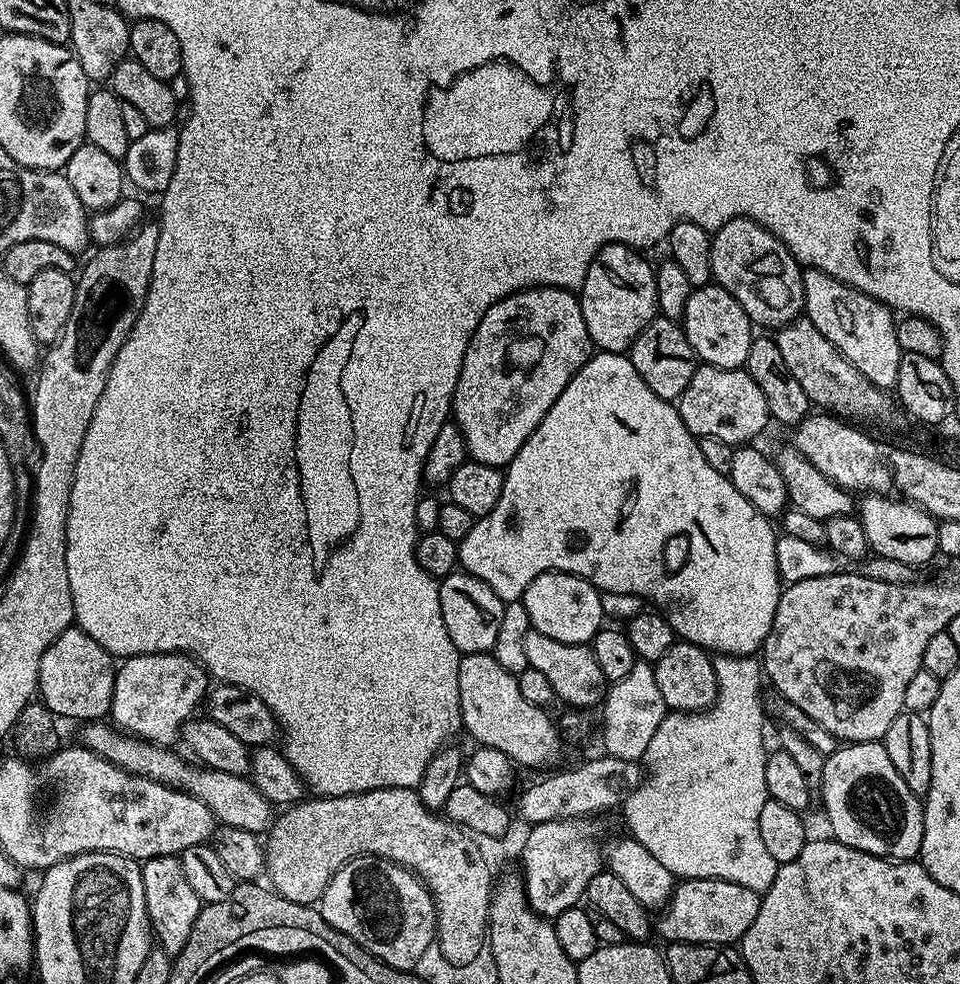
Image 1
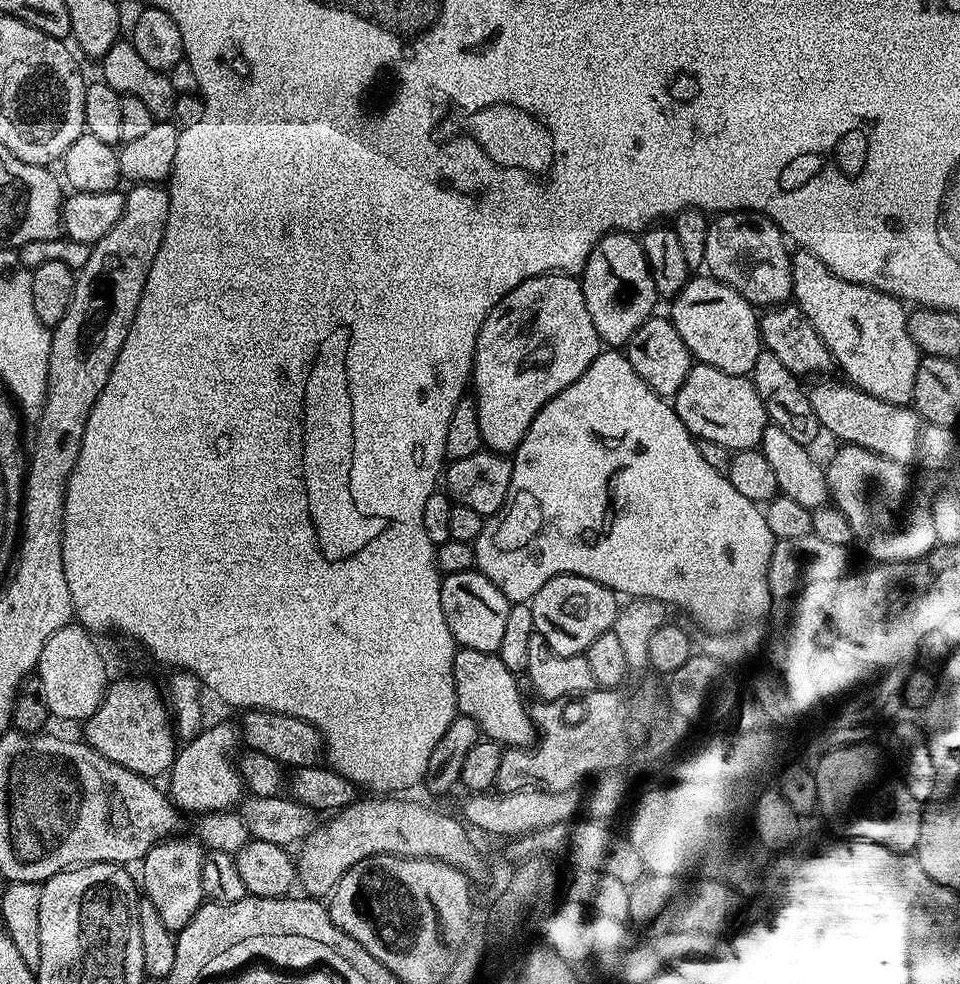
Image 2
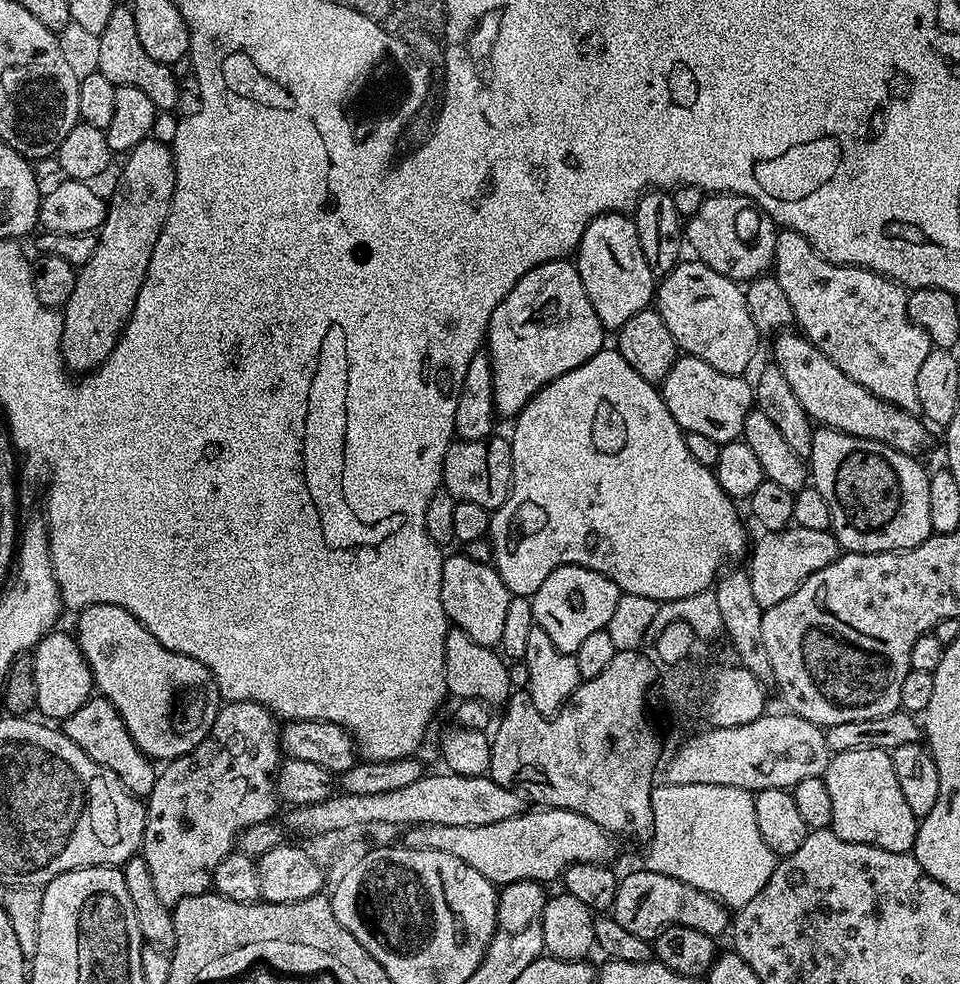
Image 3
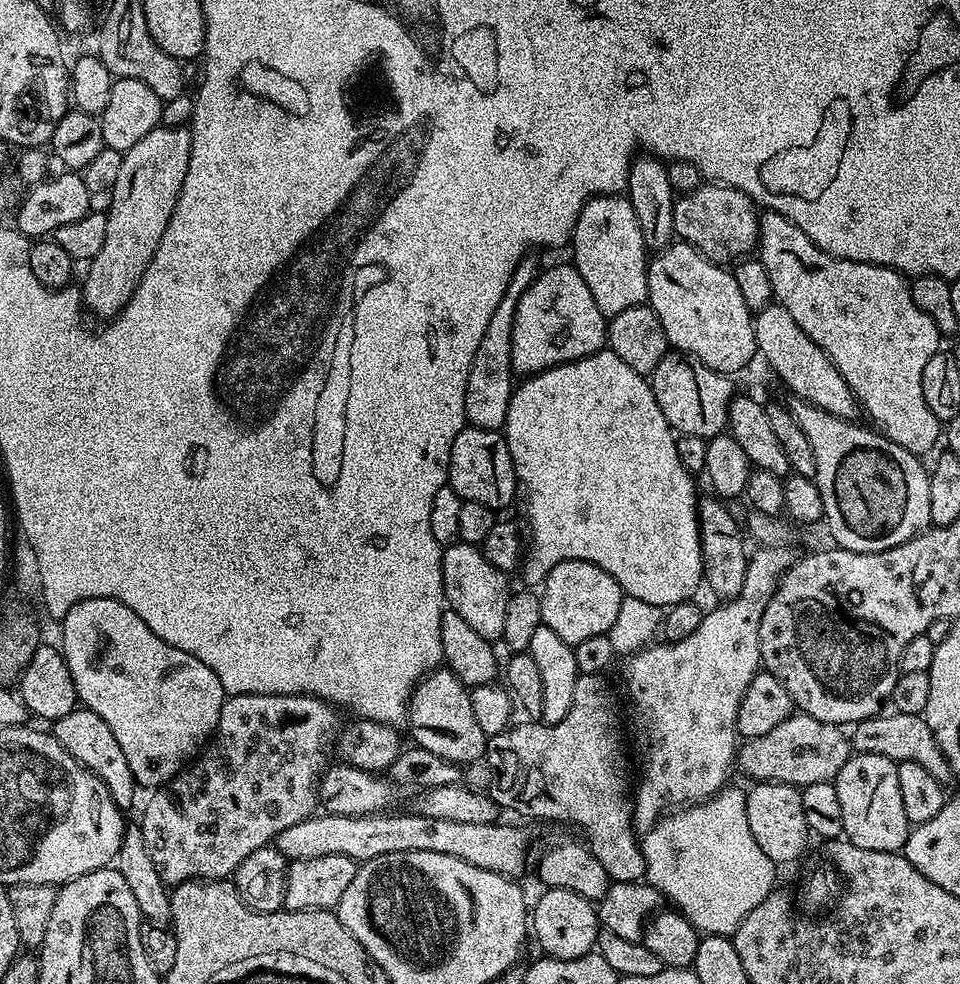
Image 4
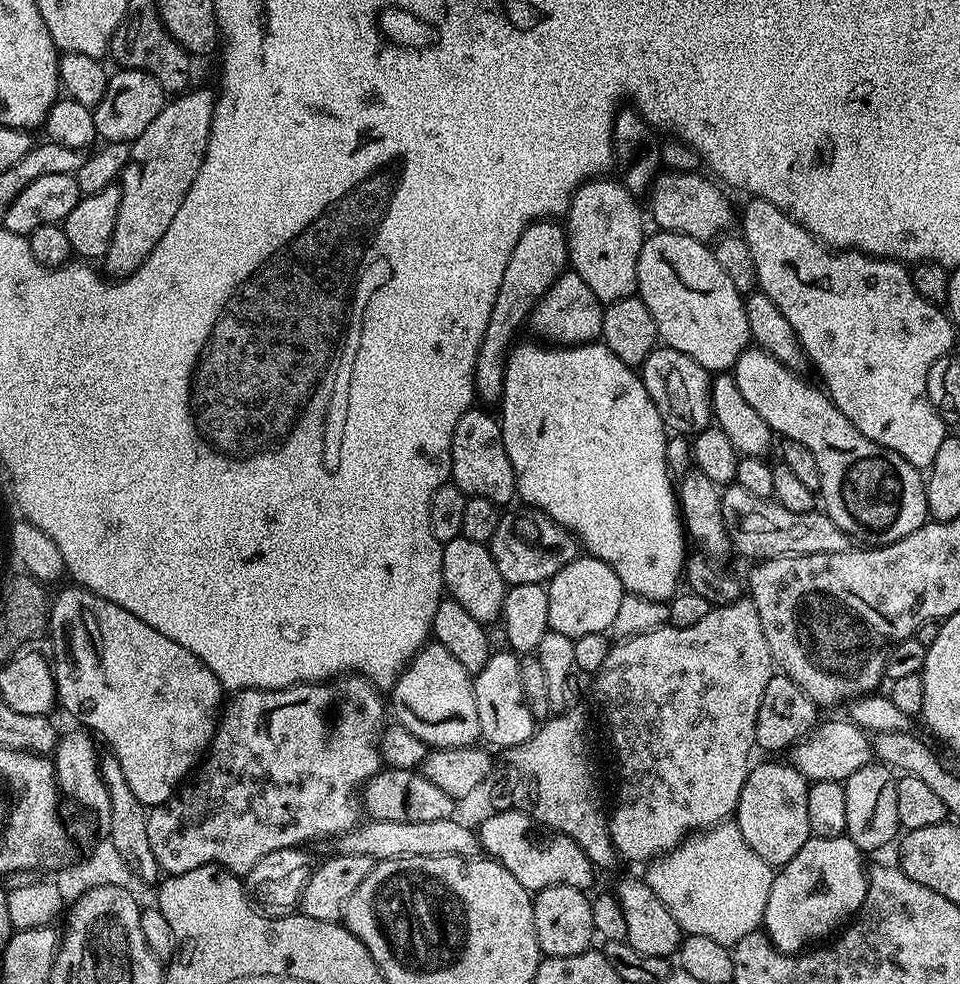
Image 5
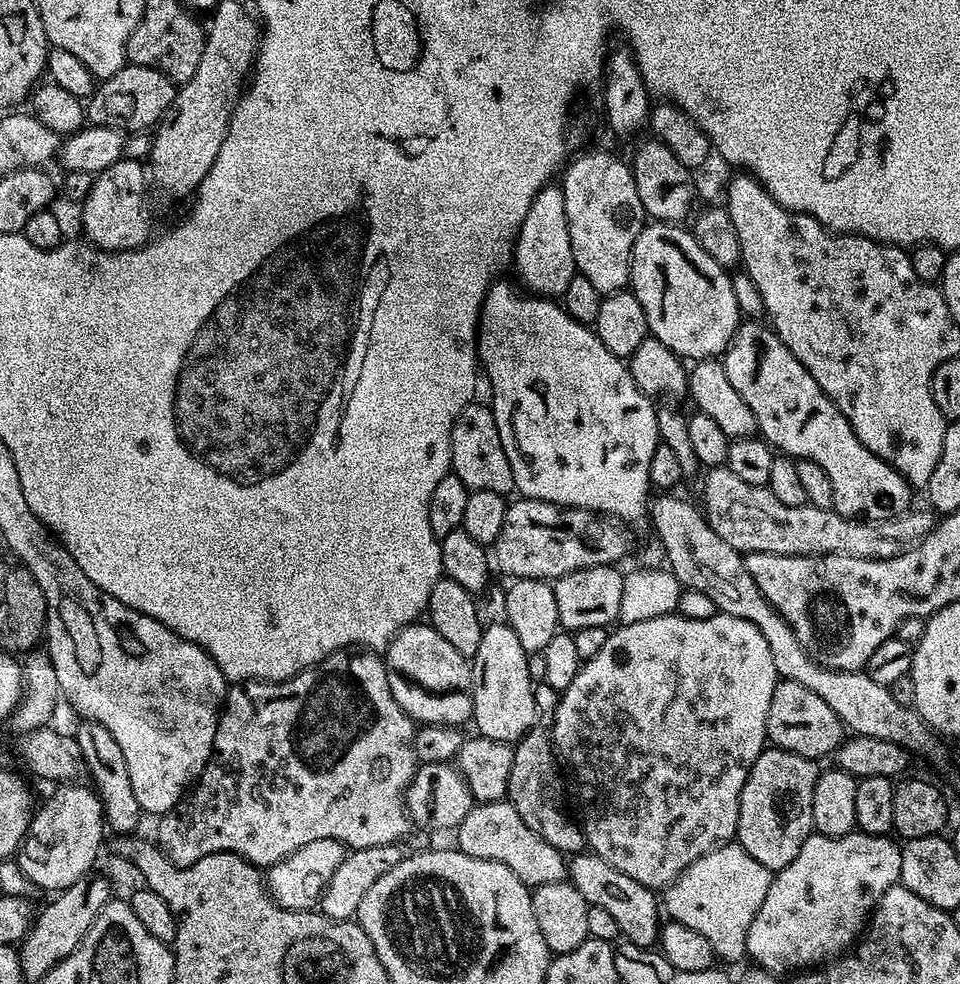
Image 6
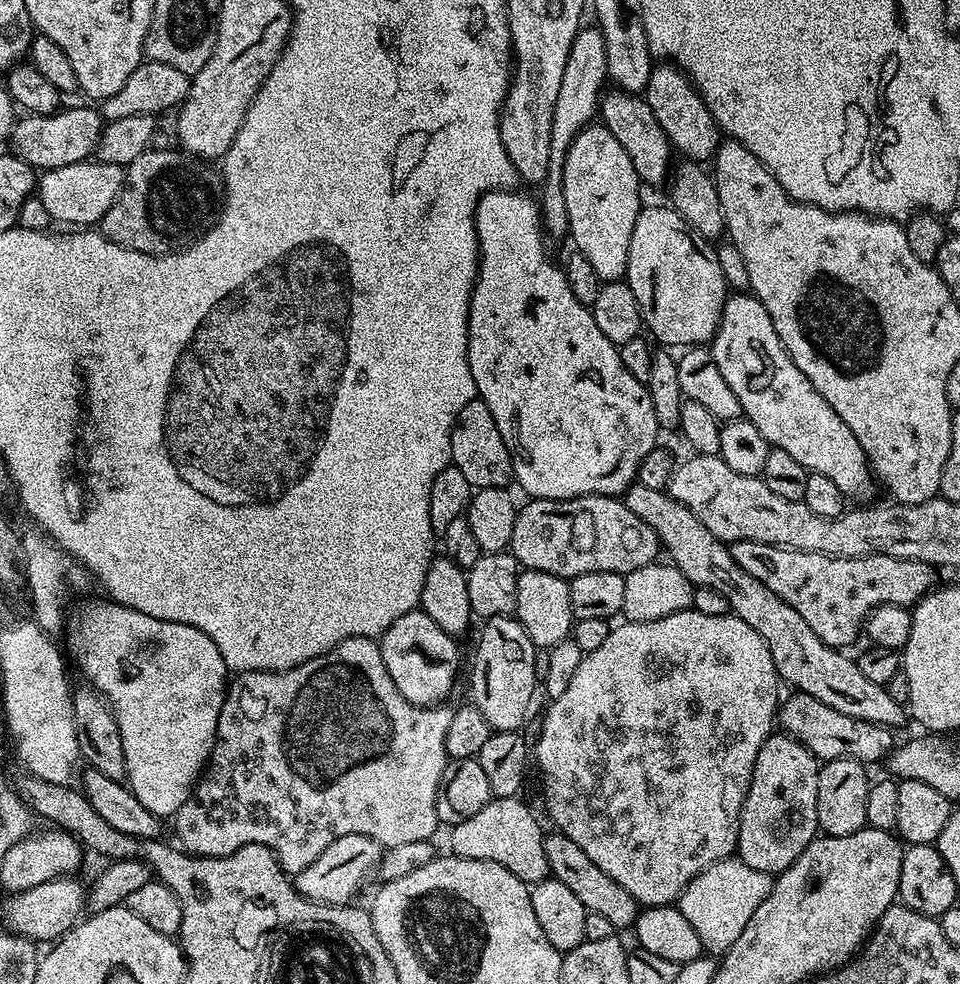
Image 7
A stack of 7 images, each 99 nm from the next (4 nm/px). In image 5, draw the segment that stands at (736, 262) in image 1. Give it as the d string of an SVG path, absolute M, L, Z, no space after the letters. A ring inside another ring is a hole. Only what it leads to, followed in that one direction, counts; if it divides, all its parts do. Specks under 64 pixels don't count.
M664 170L653 180L650 197L652 196L652 216L656 219L657 229L686 234L690 238L705 242L715 241L717 237L731 229L728 227L734 224L734 216L732 220L732 204L724 197L725 189L707 175L704 175L705 177L700 175L699 171Z

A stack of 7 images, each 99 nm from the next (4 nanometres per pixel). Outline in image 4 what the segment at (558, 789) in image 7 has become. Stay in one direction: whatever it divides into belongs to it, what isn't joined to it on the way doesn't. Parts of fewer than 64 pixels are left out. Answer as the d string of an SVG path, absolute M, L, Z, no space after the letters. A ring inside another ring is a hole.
M760 546L757 549L749 555L741 593L732 600L717 603L713 612L705 611L698 630L694 630L690 638L656 642L625 659L628 660L624 664L624 692L628 695L626 720L632 723L630 744L636 747L636 760L640 763L640 781L634 784L632 806L632 822L637 833L650 831L661 816L673 810L701 804L729 783L728 771L732 764L734 768L738 756L738 706L762 668L756 632L780 579L794 562L791 547Z

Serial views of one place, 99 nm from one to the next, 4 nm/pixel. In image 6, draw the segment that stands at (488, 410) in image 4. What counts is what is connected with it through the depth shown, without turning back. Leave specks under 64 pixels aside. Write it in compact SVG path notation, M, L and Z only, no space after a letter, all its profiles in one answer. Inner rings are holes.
M550 182L530 202L526 218L516 234L514 265L520 280L532 294L544 298L560 298L567 292L570 282L578 274L574 250L570 250L570 226L566 218L566 198L559 183Z

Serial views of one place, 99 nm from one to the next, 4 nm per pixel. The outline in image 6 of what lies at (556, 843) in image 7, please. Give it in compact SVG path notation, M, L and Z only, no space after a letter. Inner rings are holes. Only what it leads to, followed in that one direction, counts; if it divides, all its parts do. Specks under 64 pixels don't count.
M590 850L577 852L568 860L567 879L586 898L589 906L602 906L608 911L614 922L618 922L620 936L634 946L651 948L659 941L662 927L662 908L658 896L653 889L642 886L642 882L634 882L622 870L614 870L610 862L598 858Z

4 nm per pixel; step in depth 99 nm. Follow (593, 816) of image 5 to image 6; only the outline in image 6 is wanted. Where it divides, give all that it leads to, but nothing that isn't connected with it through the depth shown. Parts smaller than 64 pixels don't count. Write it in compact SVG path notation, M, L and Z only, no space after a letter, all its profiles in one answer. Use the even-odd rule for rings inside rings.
M533 728L515 745L514 770L510 770L506 799L514 806L514 810L518 810L518 818L522 818L522 822L526 822L534 834L546 838L550 846L565 854L585 851L584 829L560 809L560 776L556 773L558 757L549 733L545 729L543 732L542 728Z

